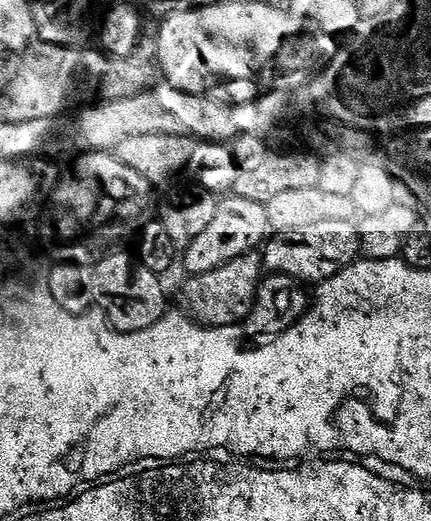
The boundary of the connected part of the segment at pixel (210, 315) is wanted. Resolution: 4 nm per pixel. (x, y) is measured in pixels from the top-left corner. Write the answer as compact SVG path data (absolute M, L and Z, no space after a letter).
M259 251L247 252L242 258L234 258L210 274L202 274L191 281L188 288L187 311L197 324L205 328L231 328L243 325L250 314L260 289L260 282L266 275L264 262Z

